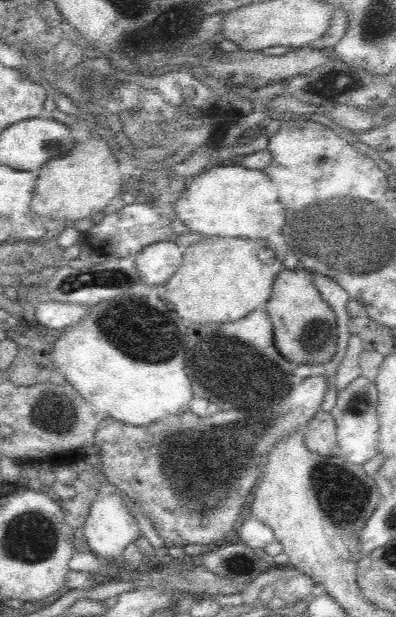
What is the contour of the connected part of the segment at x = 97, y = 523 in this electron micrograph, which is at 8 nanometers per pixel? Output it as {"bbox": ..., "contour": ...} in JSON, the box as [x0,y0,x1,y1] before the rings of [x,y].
{"bbox":[82,487,140,563],"contour":[[[107,487],[100,488],[95,499],[91,501],[91,509],[82,528],[85,535],[84,548],[89,549],[105,563],[110,563],[112,557],[119,557],[125,547],[134,543],[140,535],[137,520],[123,502],[123,495]]]}

